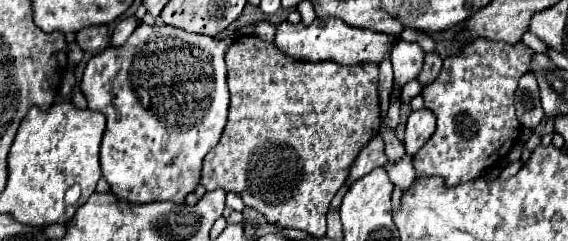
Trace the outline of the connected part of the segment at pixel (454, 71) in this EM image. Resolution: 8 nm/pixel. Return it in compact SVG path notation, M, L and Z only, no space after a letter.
M479 38L459 54L447 56L439 76L421 92L425 108L437 116L437 130L413 156L415 174L439 176L445 186L477 180L515 146L521 126L515 116L513 94L523 72L529 70L533 50L525 44L507 44Z

